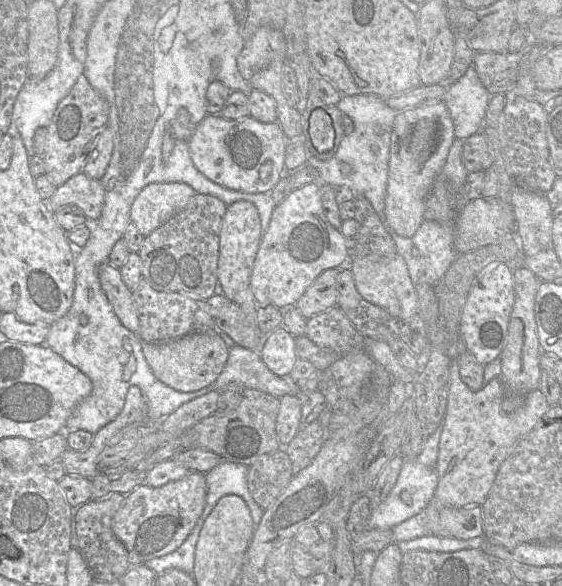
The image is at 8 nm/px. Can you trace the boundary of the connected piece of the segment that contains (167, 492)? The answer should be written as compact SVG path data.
M190 471L185 477L166 483L160 487L151 487L145 483L129 494L112 519L112 530L124 544L131 566L145 564L148 560L161 557L176 550L187 538L201 516L206 500L207 486L205 474Z

